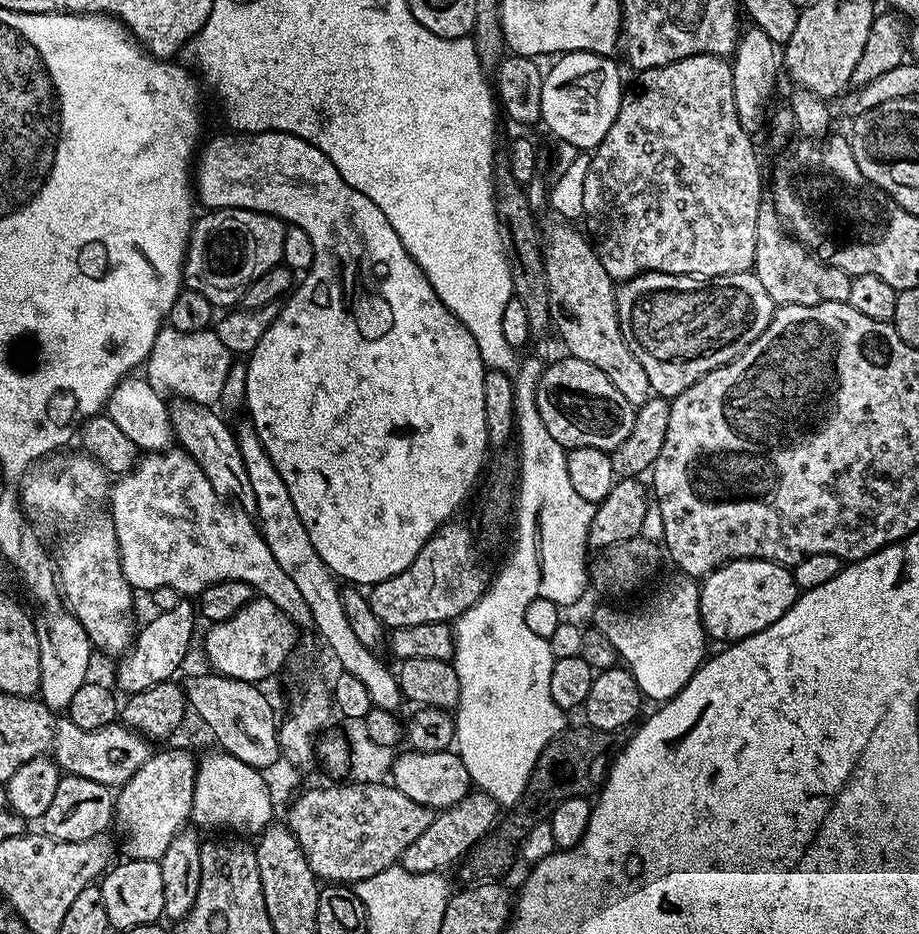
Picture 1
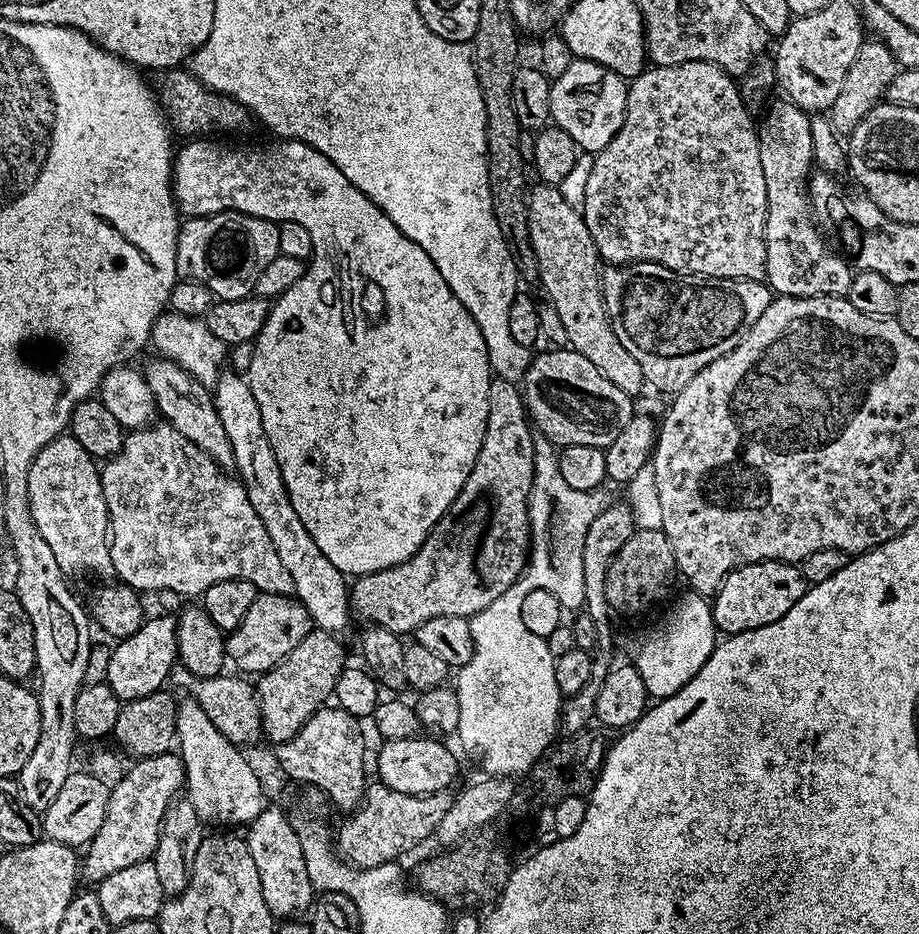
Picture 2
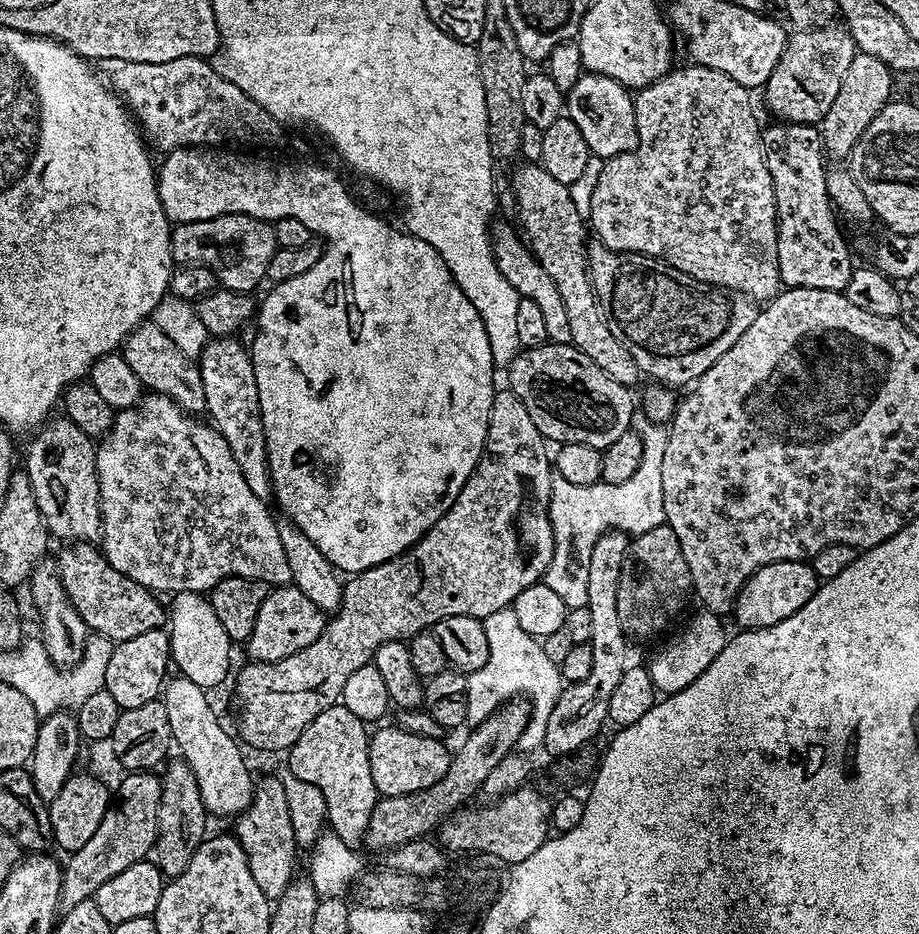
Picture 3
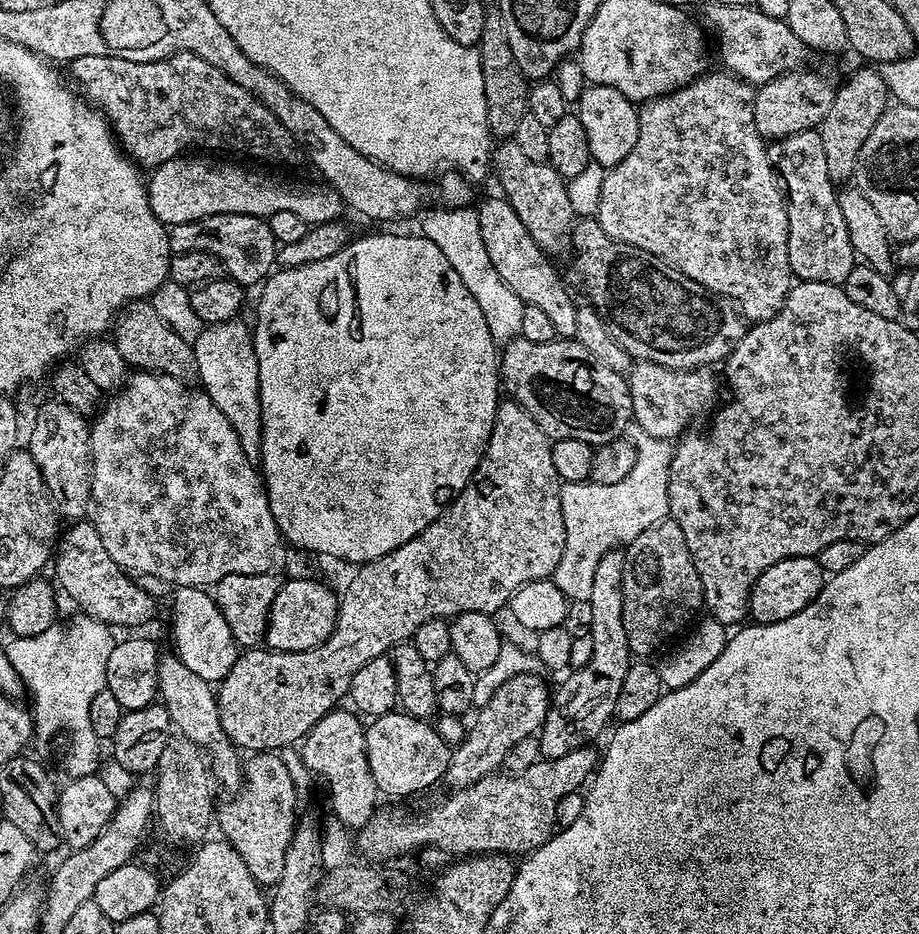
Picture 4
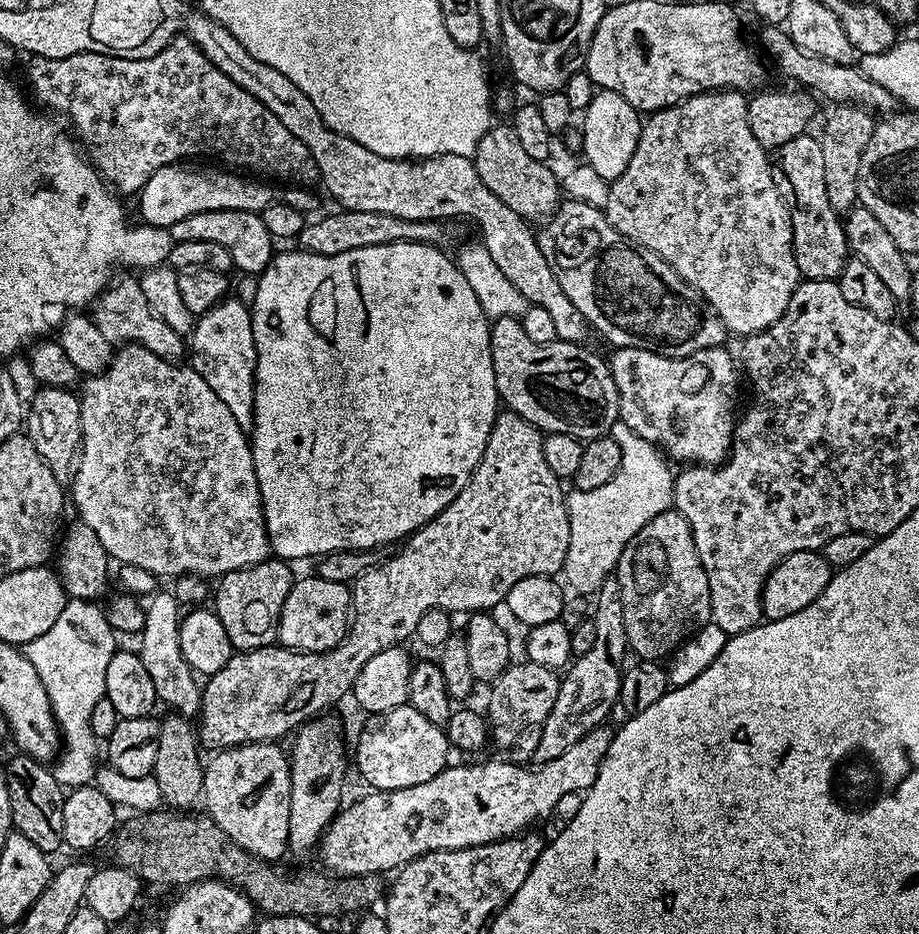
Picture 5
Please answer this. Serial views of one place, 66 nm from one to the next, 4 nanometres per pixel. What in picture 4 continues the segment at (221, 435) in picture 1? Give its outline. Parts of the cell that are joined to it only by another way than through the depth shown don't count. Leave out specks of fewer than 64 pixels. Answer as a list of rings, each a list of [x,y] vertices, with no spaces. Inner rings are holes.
[[[147,299],[134,300],[123,309],[114,320],[114,343],[118,346],[118,354],[133,369],[146,372],[161,372],[185,382],[197,379],[196,359],[192,344],[183,341],[158,316],[154,306]]]

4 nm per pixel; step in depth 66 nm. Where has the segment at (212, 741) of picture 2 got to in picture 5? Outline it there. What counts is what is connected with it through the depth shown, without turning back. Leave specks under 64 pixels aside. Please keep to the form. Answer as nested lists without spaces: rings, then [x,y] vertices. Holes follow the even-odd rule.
[[[171,591],[158,593],[146,604],[145,626],[138,640],[138,654],[142,658],[142,666],[146,666],[146,671],[154,682],[157,701],[161,705],[165,704],[173,713],[192,718],[200,710],[202,684],[183,656],[179,640],[181,619],[182,605],[175,595]]]

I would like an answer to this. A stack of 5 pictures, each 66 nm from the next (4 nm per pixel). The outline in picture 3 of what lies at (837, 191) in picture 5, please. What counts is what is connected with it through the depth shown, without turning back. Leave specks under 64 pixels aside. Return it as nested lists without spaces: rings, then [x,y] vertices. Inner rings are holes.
[[[857,52],[846,74],[842,74],[842,86],[838,86],[838,94],[830,105],[830,110],[826,110],[818,125],[825,153],[832,155],[833,152],[836,158],[851,157],[858,138],[866,134],[866,126],[870,126],[870,122],[874,122],[874,118],[878,118],[880,111],[893,99],[892,79],[894,73],[886,66],[886,62],[874,54]]]

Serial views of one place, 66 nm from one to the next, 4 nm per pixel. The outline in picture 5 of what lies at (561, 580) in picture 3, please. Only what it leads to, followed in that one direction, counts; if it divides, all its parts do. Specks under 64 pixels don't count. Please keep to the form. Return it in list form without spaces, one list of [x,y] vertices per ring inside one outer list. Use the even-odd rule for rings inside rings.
[[[619,420],[611,427],[609,435],[622,449],[619,472],[595,490],[567,493],[570,518],[570,542],[568,543],[562,576],[577,595],[595,595],[604,581],[615,571],[622,550],[634,536],[658,514],[669,511],[675,503],[675,477],[669,470],[660,450],[638,434],[634,434]]]

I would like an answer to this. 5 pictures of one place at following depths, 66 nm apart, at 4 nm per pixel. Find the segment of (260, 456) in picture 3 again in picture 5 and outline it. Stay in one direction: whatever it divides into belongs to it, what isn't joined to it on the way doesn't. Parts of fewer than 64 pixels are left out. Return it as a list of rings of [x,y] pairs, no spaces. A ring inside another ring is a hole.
[[[225,298],[220,303],[215,304],[205,316],[199,317],[195,321],[195,327],[190,333],[190,356],[192,360],[190,367],[198,374],[202,374],[202,379],[206,381],[206,386],[222,398],[222,402],[234,414],[234,422],[242,429],[251,429],[254,418],[254,394],[256,393],[256,343],[254,342],[254,326],[252,325],[252,309],[247,303],[240,300]]]

